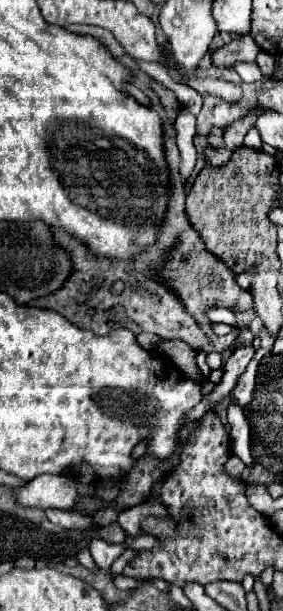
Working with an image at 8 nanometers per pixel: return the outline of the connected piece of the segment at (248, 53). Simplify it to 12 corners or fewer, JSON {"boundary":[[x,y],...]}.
{"boundary":[[248,33],[211,51],[211,63],[229,69],[255,61],[259,45]]}

